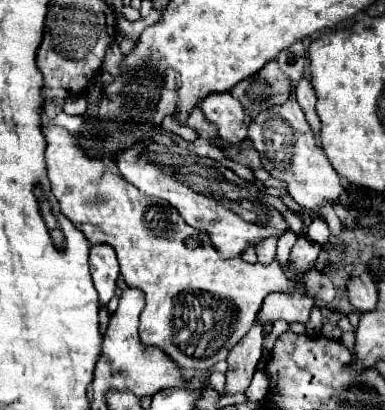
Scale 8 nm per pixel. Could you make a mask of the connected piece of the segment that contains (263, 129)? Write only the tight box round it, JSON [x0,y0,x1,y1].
[249,89,343,243]

